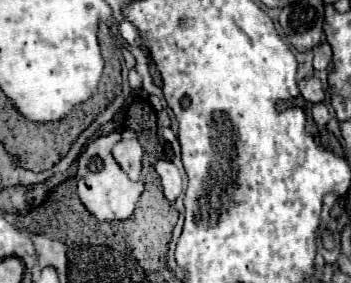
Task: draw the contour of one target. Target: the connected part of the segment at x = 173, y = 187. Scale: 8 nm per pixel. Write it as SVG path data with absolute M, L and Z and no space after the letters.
M159 160L155 164L155 170L161 178L161 188L163 188L163 194L169 202L175 202L175 198L181 194L181 174L177 170L177 166L173 162L167 162L167 160Z

